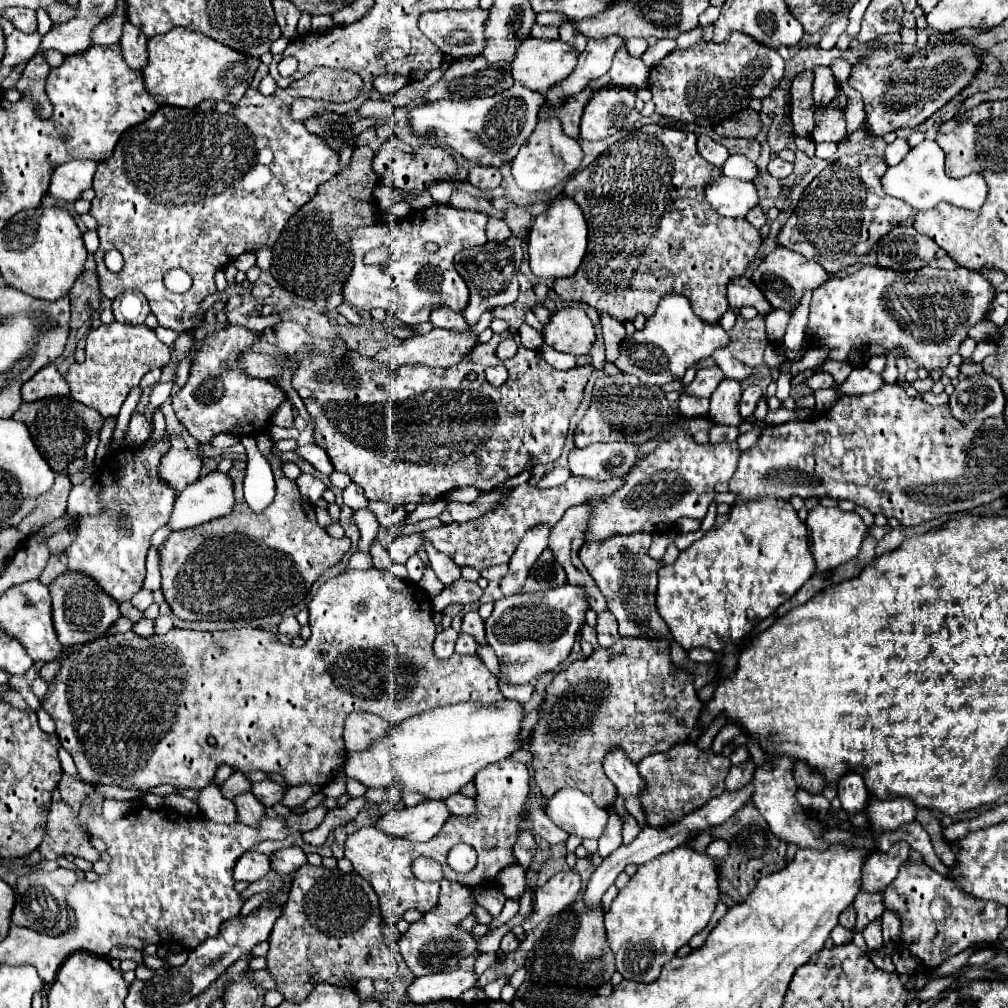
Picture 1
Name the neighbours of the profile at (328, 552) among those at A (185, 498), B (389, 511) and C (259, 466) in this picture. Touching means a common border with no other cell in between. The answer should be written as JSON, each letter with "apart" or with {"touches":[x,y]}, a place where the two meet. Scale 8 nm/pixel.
{"A":{"touches":[220,516]},"B":"apart","C":{"touches":[273,480]}}

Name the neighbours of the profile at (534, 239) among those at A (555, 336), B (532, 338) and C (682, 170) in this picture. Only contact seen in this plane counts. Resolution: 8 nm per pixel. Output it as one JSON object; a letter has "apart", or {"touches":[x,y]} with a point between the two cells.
{"A":"apart","B":"apart","C":{"touches":[587,237]}}

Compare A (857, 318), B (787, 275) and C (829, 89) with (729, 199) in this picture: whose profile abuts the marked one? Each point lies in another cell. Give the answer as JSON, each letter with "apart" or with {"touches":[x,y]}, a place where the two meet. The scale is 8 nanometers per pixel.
{"A":"apart","B":"apart","C":"apart"}

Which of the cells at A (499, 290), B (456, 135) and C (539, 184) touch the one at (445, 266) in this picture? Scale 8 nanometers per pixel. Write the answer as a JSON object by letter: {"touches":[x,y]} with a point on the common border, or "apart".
{"A":{"touches":[461,275]},"B":"apart","C":"apart"}

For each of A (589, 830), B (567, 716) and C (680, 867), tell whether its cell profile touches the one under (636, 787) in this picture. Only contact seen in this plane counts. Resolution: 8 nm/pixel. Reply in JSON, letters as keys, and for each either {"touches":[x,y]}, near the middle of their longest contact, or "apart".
{"A":"apart","B":{"touches":[604,770]},"C":"apart"}

